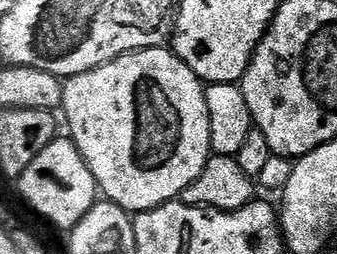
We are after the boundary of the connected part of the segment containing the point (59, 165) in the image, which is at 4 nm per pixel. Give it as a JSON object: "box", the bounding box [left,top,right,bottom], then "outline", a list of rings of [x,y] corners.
{"box":[17,136,97,232],"outline":[[[59,136],[54,142],[25,168],[25,172],[17,180],[17,186],[23,198],[43,218],[48,218],[64,232],[70,231],[84,216],[93,209],[97,201],[95,177],[89,164],[81,156],[70,137]]]}

